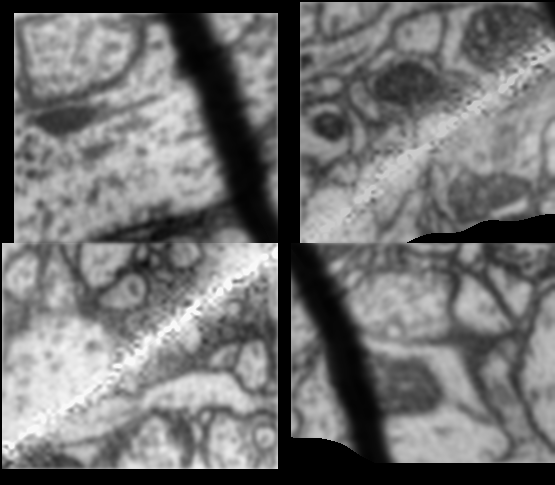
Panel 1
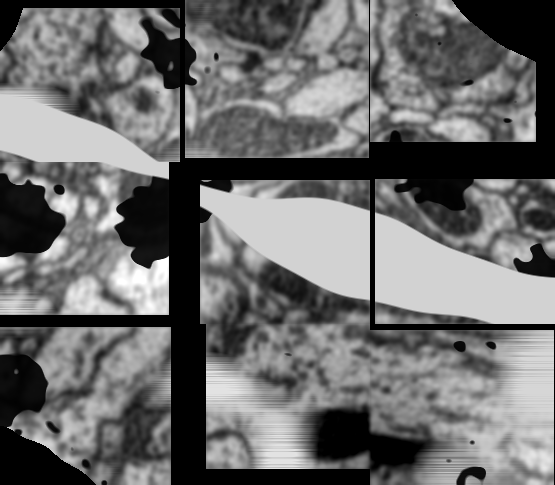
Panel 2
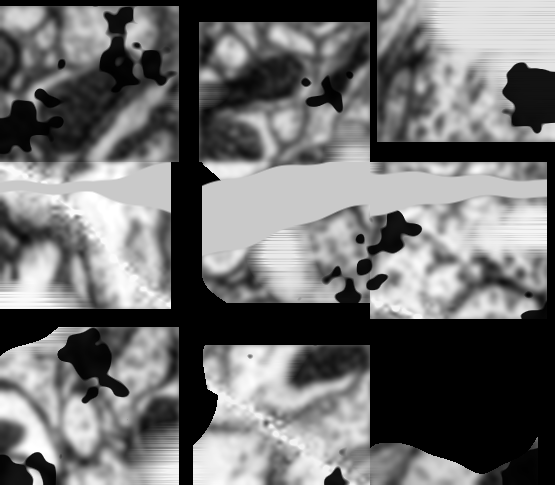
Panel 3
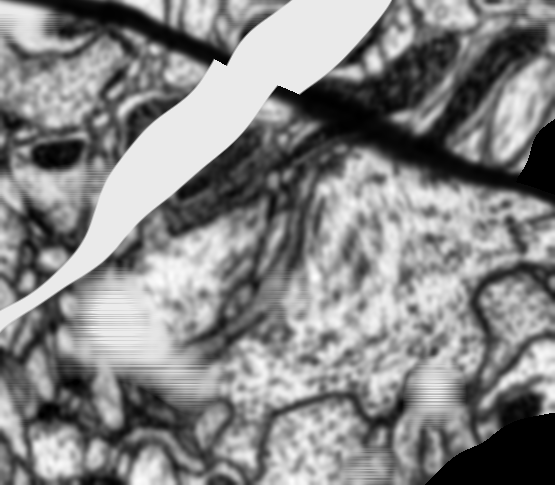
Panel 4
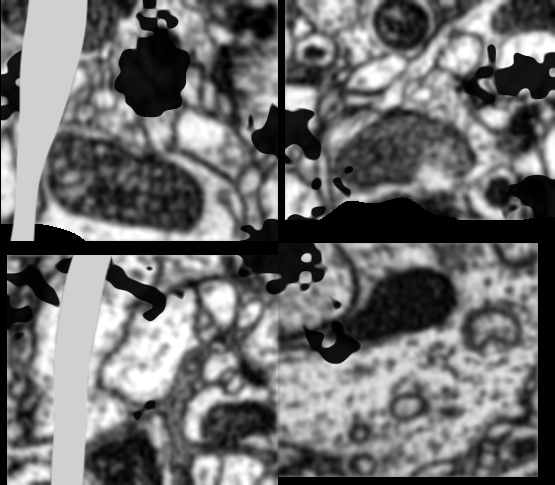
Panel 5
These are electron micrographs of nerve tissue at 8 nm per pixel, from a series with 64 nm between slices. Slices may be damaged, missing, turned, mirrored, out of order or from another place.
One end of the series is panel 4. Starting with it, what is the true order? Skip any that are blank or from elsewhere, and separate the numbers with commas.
4, 3, 1, 2, 5

